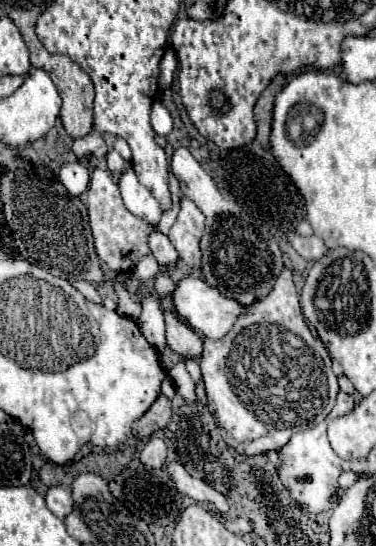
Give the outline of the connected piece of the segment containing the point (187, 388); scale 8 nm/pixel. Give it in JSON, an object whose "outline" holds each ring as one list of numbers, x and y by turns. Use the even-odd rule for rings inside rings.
{"outline":[[182,361,182,363,178,363,178,365,174,365,174,367,168,371,168,375,170,375,172,383,174,383,176,393,178,393,178,395,182,395,186,403,194,405,198,397,196,397,196,391,194,391,194,381,190,379,190,375,188,375,188,371,186,371,184,361]]}

